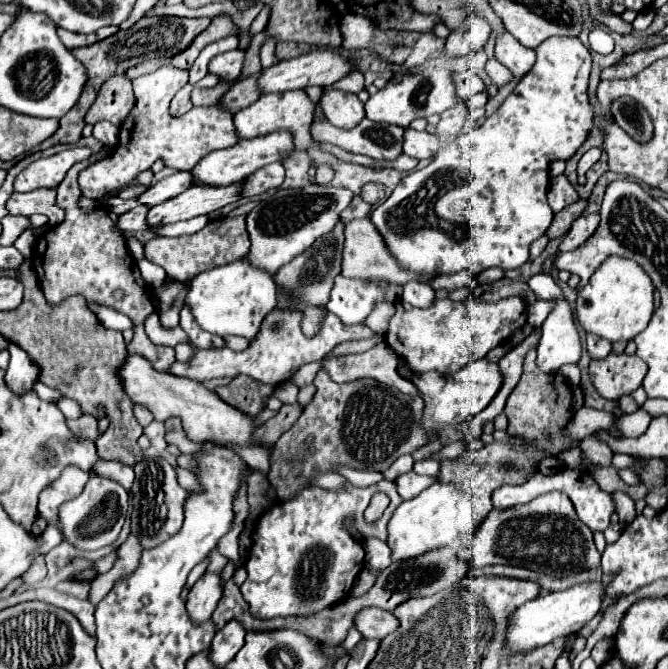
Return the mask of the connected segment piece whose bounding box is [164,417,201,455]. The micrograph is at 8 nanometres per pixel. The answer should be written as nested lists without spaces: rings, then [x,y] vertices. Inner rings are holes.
[[[171,417],[167,419],[164,426],[166,442],[176,445],[182,453],[193,455],[201,449],[201,443],[188,440],[179,418]]]

